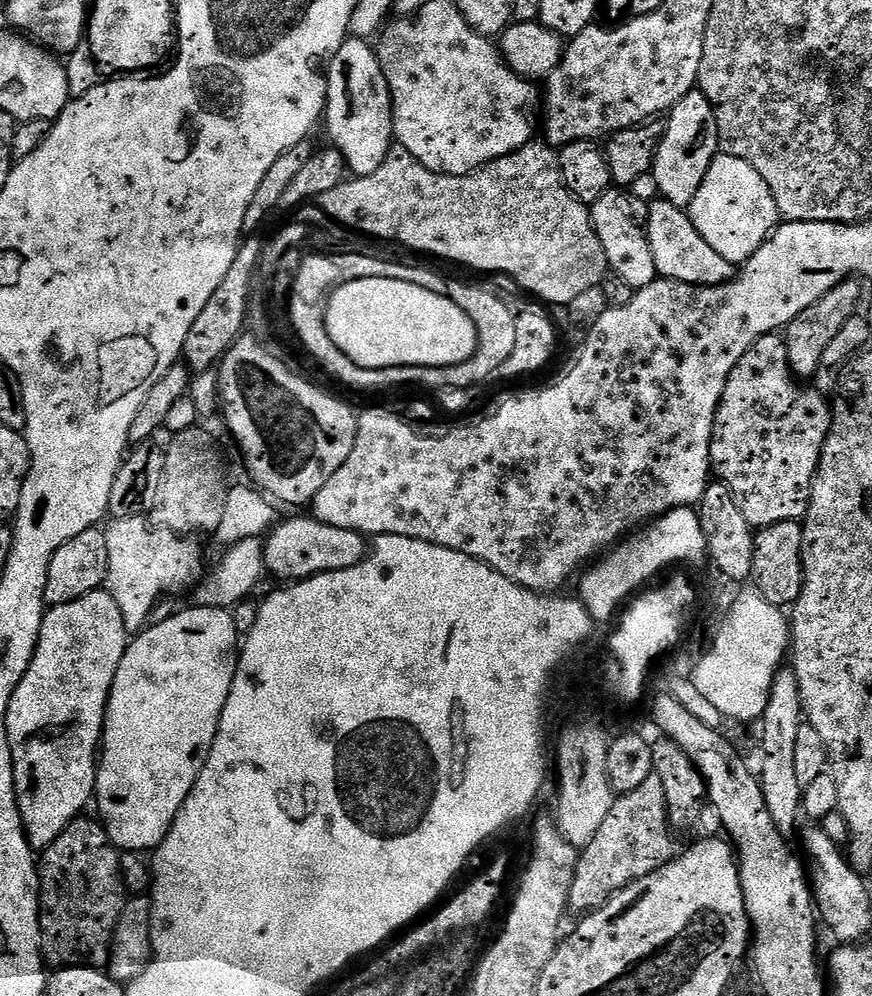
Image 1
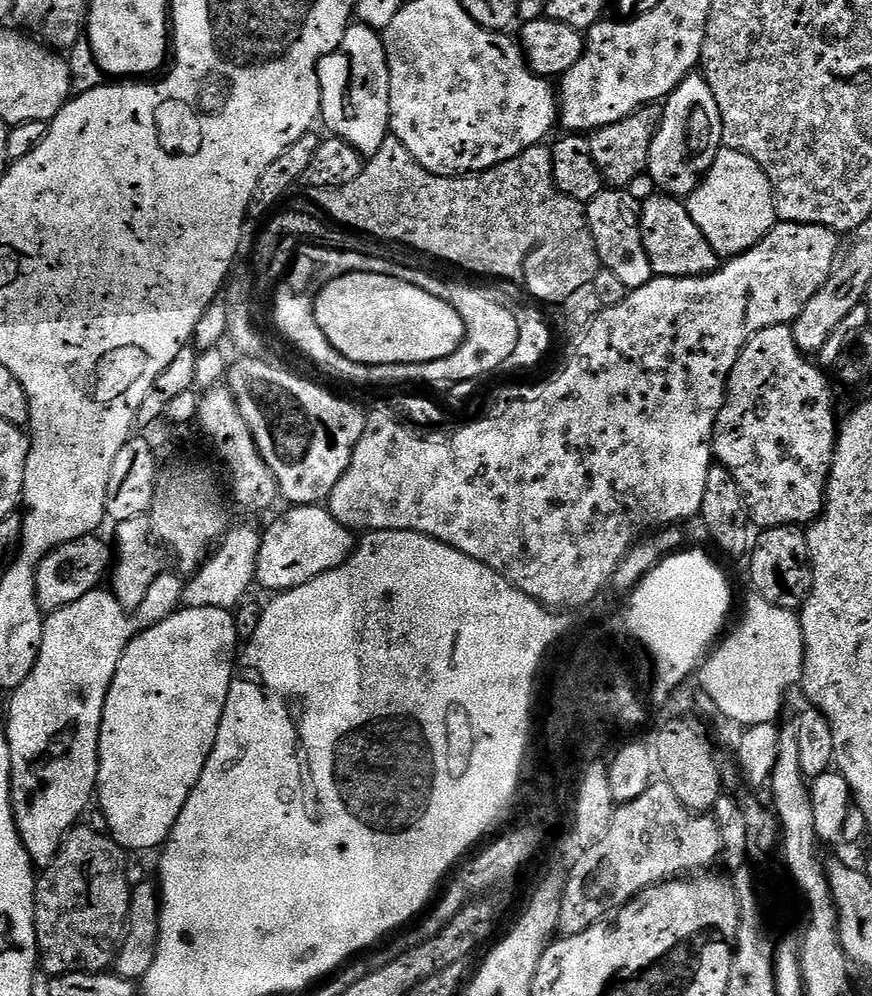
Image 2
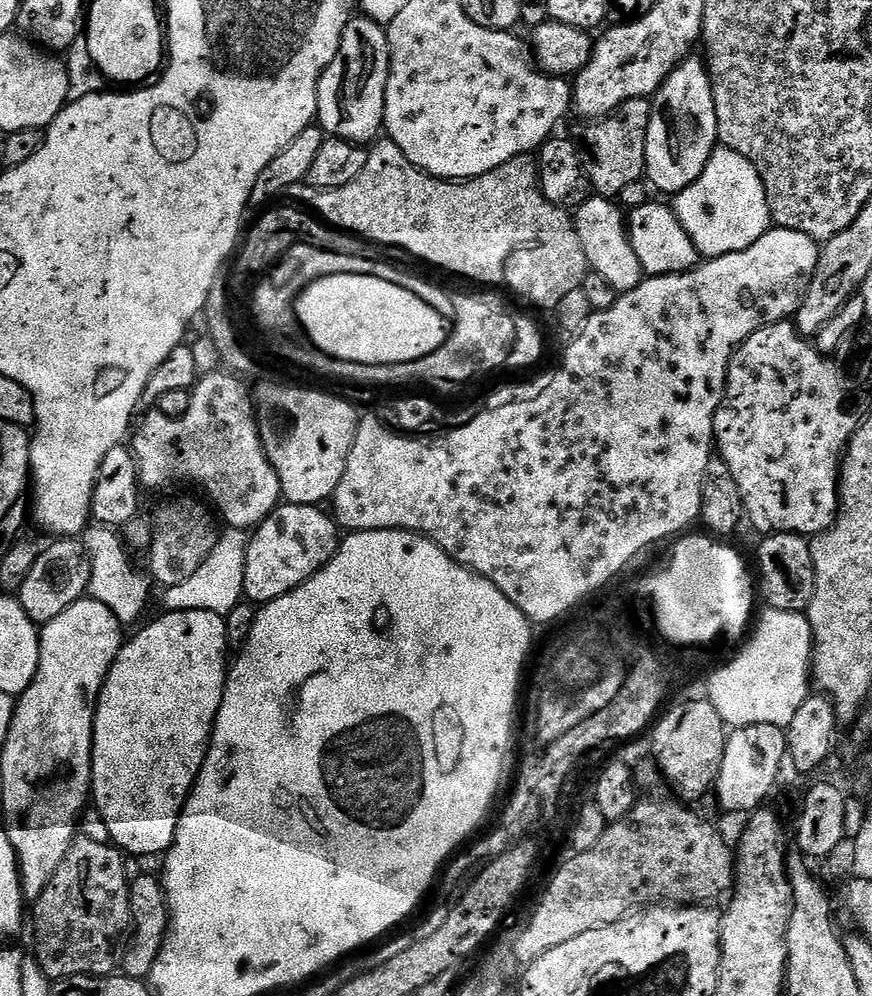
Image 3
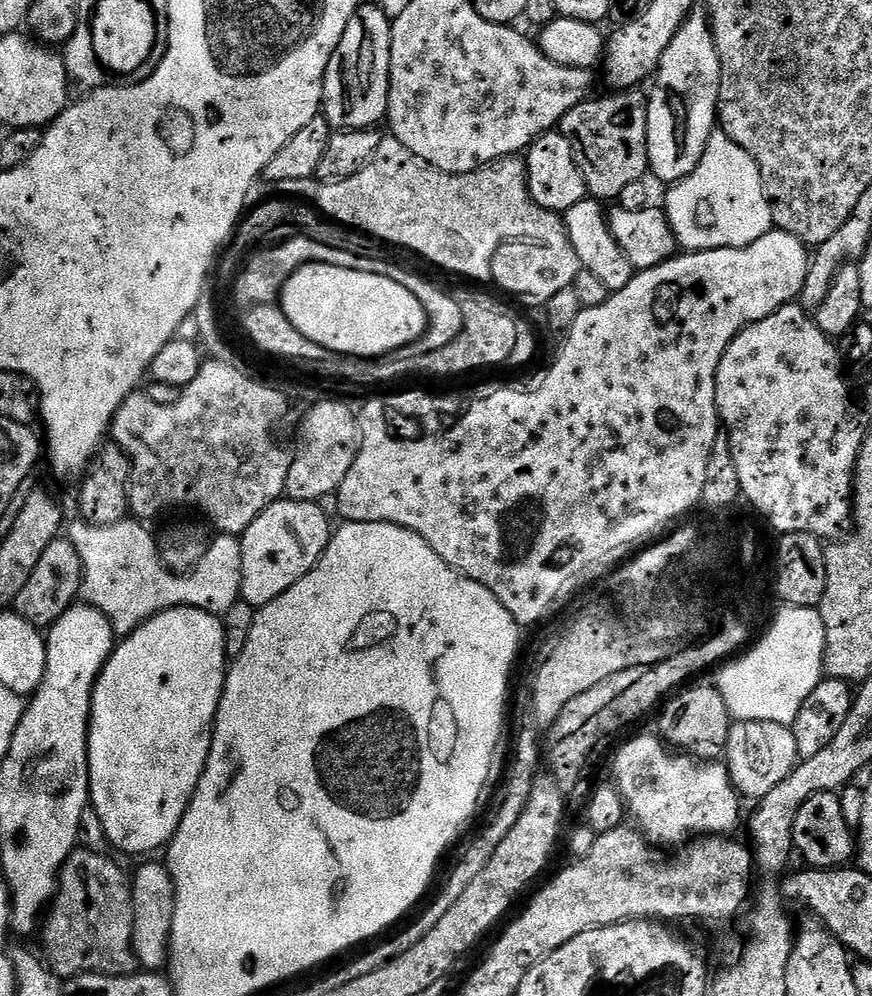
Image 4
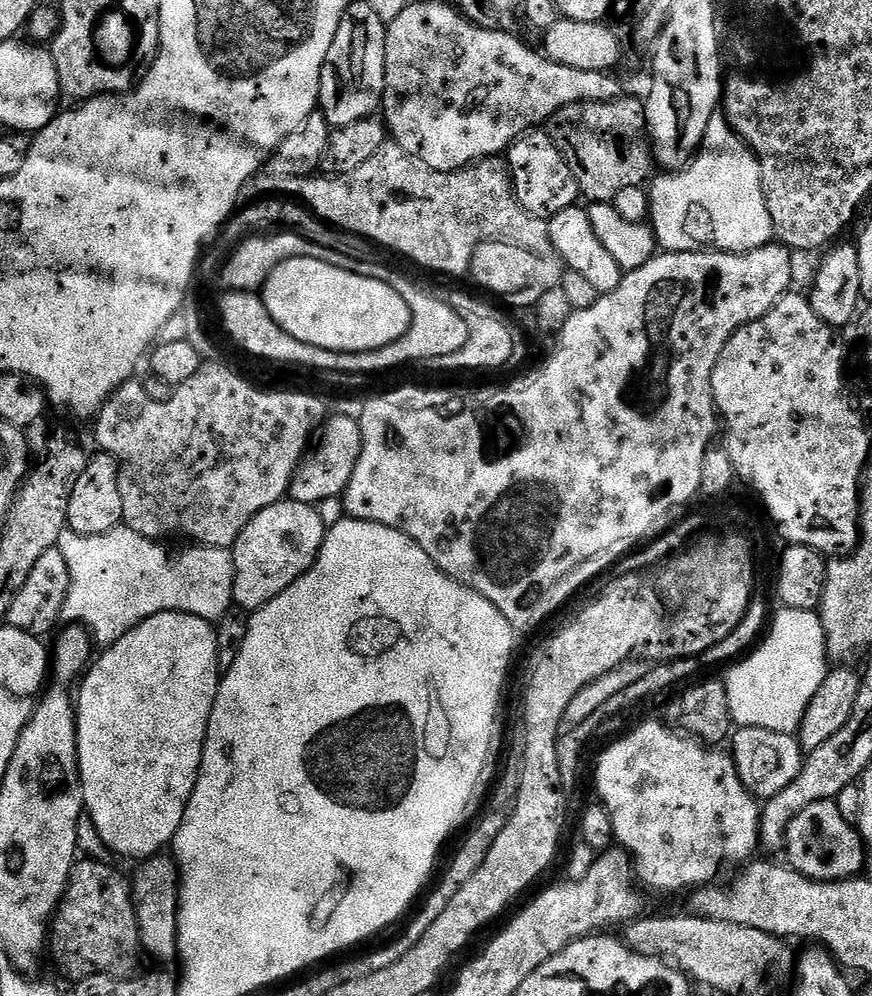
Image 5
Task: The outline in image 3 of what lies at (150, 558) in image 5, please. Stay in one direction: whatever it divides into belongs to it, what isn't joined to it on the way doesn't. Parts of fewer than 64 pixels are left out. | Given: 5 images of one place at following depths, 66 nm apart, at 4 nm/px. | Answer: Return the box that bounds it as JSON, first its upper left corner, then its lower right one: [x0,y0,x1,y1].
[82,526,250,626]

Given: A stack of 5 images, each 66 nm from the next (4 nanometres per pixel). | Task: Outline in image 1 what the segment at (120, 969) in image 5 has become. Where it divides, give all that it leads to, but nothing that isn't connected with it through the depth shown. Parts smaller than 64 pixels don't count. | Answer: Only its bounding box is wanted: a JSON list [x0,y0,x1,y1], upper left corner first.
[38,818,126,970]

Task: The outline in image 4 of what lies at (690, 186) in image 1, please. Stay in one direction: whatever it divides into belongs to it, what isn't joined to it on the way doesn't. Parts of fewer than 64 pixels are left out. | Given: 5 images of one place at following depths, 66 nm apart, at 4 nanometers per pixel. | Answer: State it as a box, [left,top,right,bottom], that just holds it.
[648,10,720,186]

